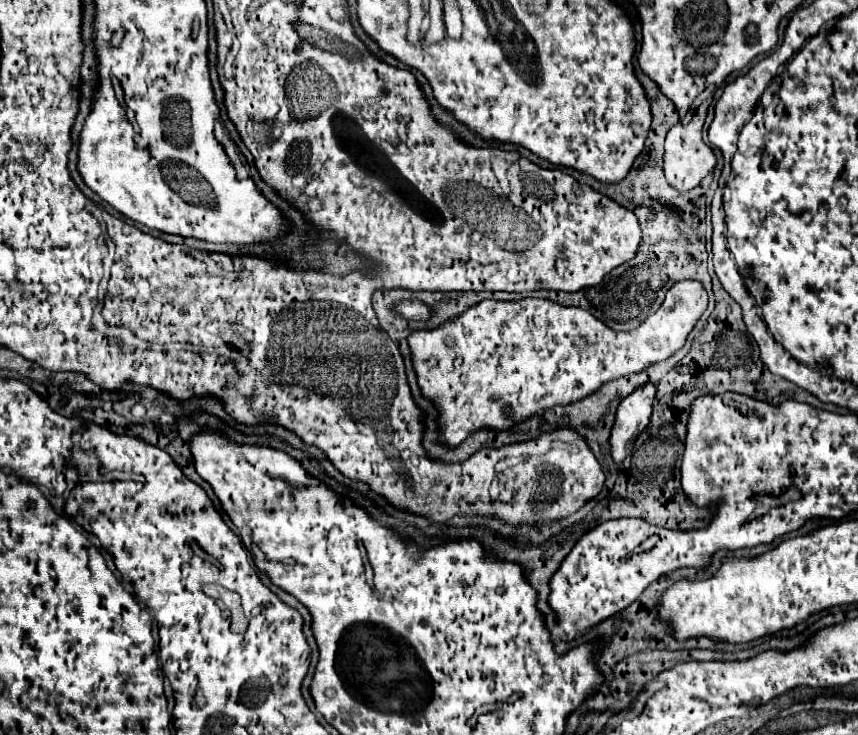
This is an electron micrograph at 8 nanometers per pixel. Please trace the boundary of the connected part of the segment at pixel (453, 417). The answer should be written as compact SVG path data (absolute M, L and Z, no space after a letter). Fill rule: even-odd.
M677 281L667 291L667 299L661 303L657 313L647 317L637 329L623 333L609 329L603 321L585 309L563 307L549 299L485 299L435 329L413 331L407 337L407 345L421 395L429 399L437 409L439 443L457 447L475 431L491 429L493 433L499 433L511 429L517 423L523 423L535 415L543 415L557 405L565 407L581 401L599 391L599 387L609 381L643 373L647 367L669 359L685 345L689 331L695 327L705 307L707 293L699 281ZM577 337L585 339L585 347L575 345Z

